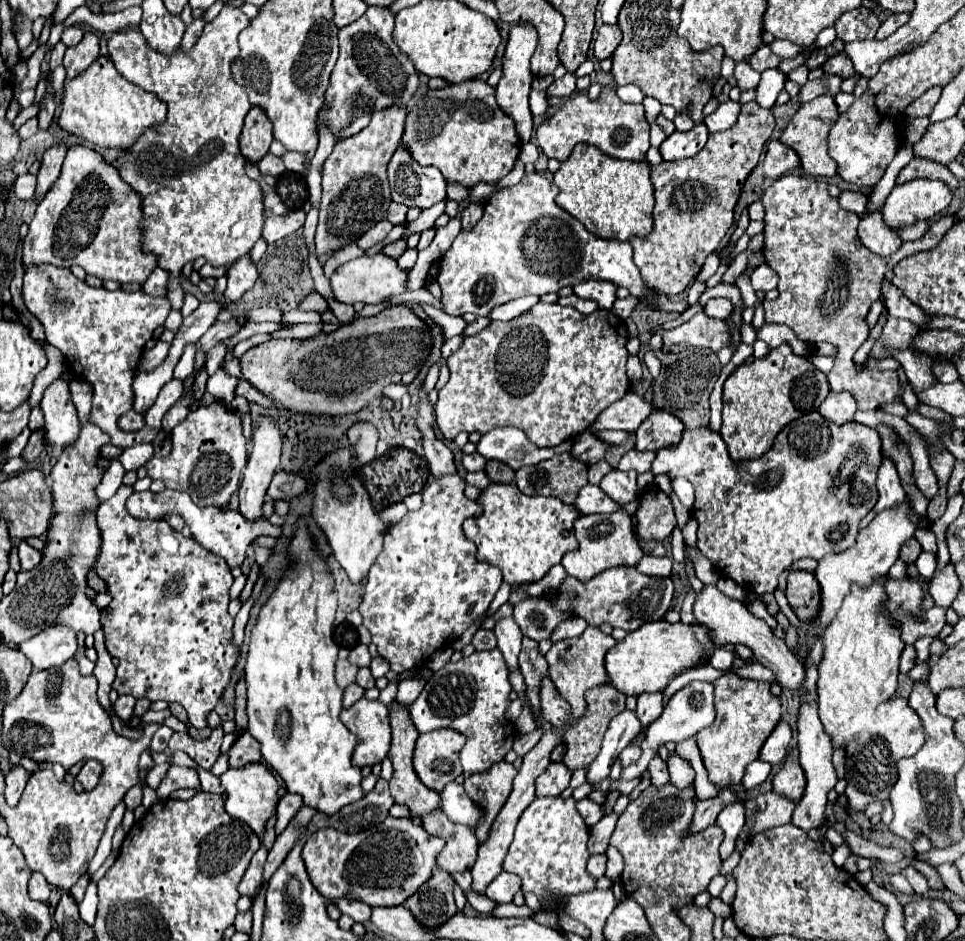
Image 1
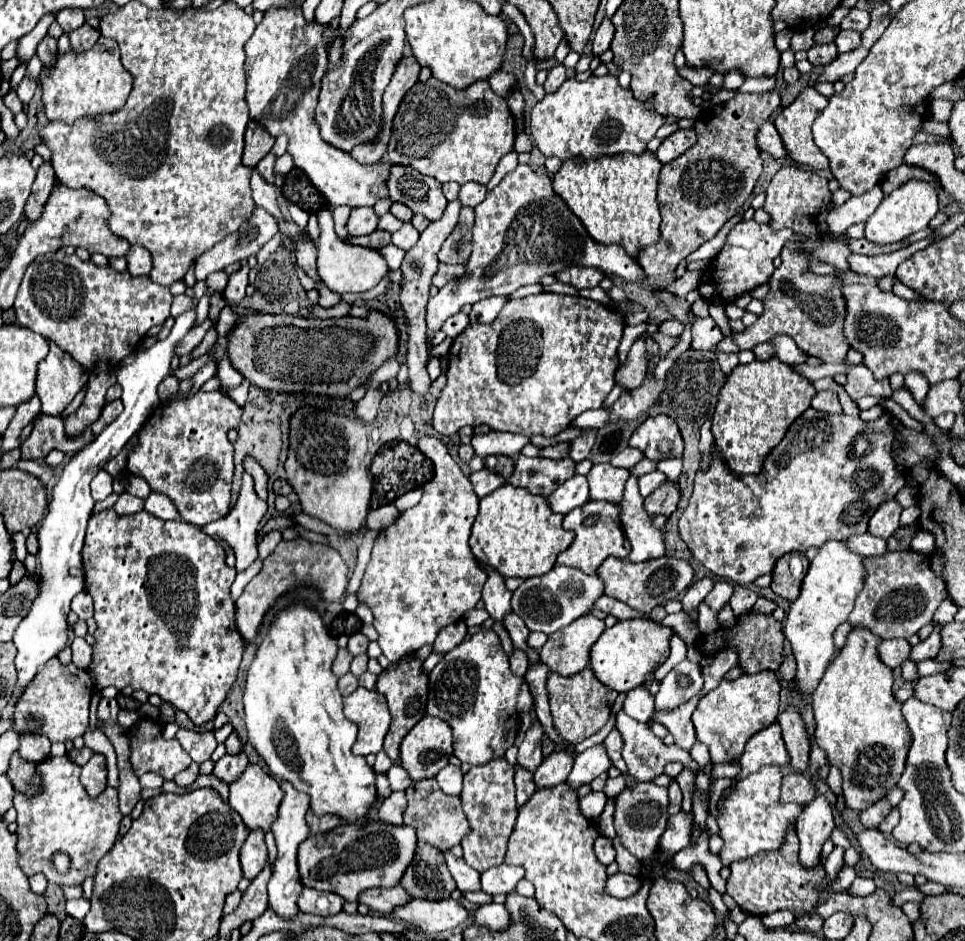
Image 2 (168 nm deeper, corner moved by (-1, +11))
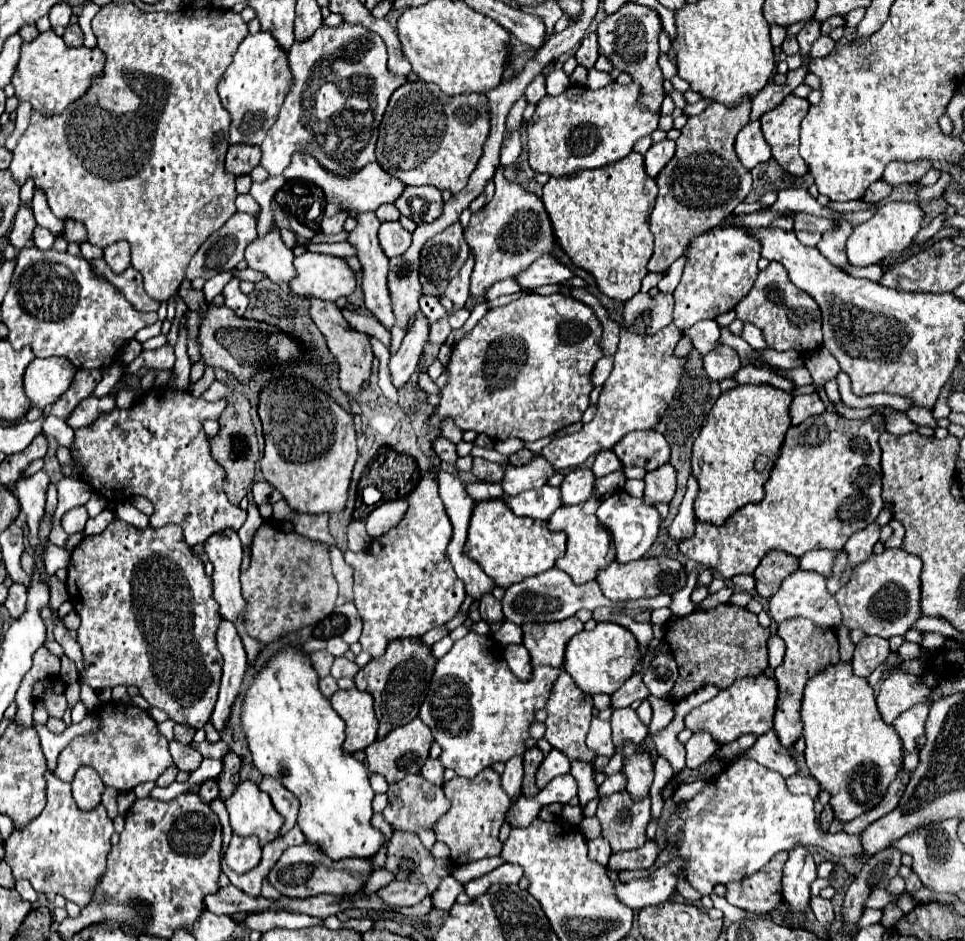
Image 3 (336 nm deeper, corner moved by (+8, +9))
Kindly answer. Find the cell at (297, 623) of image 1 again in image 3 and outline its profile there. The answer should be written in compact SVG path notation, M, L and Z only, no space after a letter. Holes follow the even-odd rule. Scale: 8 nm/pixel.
M287 646L261 668L245 696L241 716L251 758L261 774L275 776L289 792L297 796L297 800L301 802L297 824L309 844L317 844L327 856L331 856L331 860L373 858L385 844L383 832L371 826L371 802L375 792L369 786L365 764L343 752L341 746L345 740L345 724L331 708L329 700L321 696L317 682L319 676L301 648Z

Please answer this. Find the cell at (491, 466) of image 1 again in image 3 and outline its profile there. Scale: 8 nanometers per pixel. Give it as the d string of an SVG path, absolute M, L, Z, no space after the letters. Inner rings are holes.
M473 458L473 476L483 480L483 482L501 482L503 480L503 466L483 460L483 458Z

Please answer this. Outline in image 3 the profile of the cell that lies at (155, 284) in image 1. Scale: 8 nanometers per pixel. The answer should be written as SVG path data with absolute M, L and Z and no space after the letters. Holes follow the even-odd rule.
M119 240L107 248L103 248L103 258L109 264L109 268L113 272L123 272L131 266L131 258L129 258L129 244Z

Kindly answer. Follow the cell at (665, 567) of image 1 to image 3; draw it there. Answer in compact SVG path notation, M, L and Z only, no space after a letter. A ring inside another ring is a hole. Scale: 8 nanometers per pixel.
M617 490L611 496L603 498L595 516L609 530L613 544L617 548L617 562L623 562L623 564L639 560L647 554L647 550L657 538L659 524L661 524L661 516L655 510L655 506L647 506L643 500L629 496L625 490Z

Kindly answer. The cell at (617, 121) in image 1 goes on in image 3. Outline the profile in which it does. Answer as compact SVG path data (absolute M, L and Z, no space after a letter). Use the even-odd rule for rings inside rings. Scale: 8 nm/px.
M613 82L601 90L589 90L587 86L579 86L579 84L569 86L559 96L545 96L537 104L533 118L527 122L529 166L533 168L533 172L545 172L549 176L563 178L569 174L577 174L581 170L593 170L593 168L613 164L625 158L633 150L633 144L639 138L649 136L657 128L657 120L659 114L639 108L639 86L633 82L629 86L621 86Z

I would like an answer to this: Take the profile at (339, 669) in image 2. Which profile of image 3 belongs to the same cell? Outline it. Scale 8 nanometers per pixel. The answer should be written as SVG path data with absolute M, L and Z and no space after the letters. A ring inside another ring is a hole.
M325 650L311 652L309 658L311 658L311 664L313 664L315 672L319 674L319 678L323 678L323 676L327 676L327 674L331 672L331 664L333 664L335 658L333 658L329 652L325 652Z

